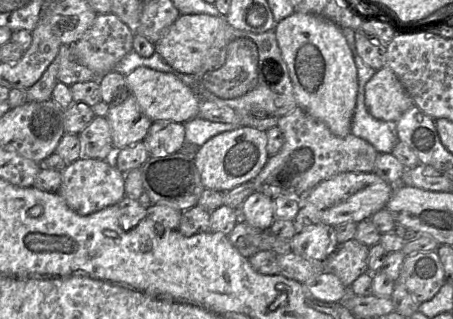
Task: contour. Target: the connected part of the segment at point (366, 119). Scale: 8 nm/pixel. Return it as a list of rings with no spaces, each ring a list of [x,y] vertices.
[[[353,56],[357,67],[358,93],[351,133],[369,142],[378,153],[392,153],[399,141],[391,123],[375,119],[365,105],[365,85],[376,70],[366,65],[360,56]]]

